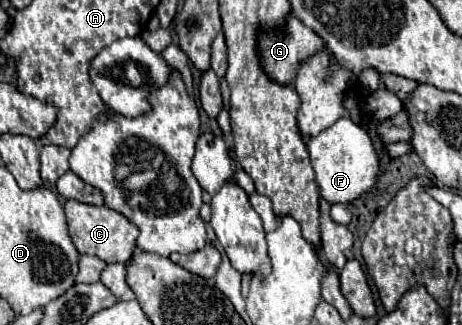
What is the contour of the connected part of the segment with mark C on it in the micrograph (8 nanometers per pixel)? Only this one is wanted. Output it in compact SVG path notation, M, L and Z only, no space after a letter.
M69 199L65 203L65 215L67 215L71 239L73 239L75 247L79 249L79 253L95 255L95 257L103 259L105 263L127 263L129 257L133 255L133 251L137 249L137 243L135 243L139 237L137 225L131 223L125 215L121 215L105 205L89 205Z

